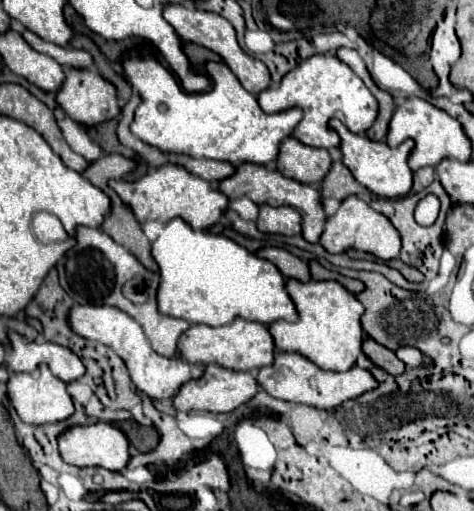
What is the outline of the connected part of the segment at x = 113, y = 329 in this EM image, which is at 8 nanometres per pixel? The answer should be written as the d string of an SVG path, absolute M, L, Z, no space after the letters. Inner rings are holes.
M75 304L71 308L71 314L69 314L69 324L79 336L83 336L87 340L95 340L95 342L105 344L111 350L115 350L117 356L127 364L131 380L137 386L137 390L147 394L153 400L163 400L165 402L165 400L173 398L175 390L179 390L185 382L189 382L193 378L191 376L193 366L187 360L183 360L181 356L165 358L165 356L157 354L151 348L151 344L145 336L145 330L129 314L125 314L119 308L95 306L95 304L85 304L85 306Z

